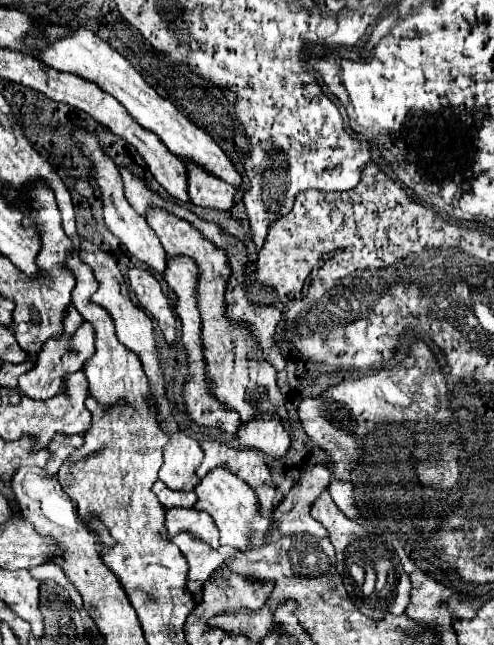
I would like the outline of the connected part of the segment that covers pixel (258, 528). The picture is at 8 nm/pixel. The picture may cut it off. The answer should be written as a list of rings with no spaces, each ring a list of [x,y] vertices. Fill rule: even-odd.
[[[217,466],[205,478],[201,478],[193,492],[199,498],[193,508],[197,512],[207,512],[213,518],[221,532],[221,544],[229,544],[237,550],[247,550],[247,546],[265,544],[265,534],[271,526],[271,520],[261,514],[261,504],[257,500],[255,490],[247,482],[237,478],[233,472],[229,472],[229,468]],[[249,534],[253,536],[253,542],[247,542]]]

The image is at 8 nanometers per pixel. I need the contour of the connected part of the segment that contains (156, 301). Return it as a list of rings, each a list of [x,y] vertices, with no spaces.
[[[131,268],[129,284],[139,300],[139,306],[157,320],[161,332],[165,334],[165,340],[171,344],[175,338],[177,318],[173,314],[171,300],[163,290],[163,282],[145,268]]]

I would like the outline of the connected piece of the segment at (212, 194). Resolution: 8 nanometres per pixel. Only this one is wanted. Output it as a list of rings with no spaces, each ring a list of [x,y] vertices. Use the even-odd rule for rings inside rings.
[[[189,158],[183,160],[187,168],[187,190],[189,200],[197,206],[207,206],[215,210],[229,210],[233,204],[235,188],[229,186],[225,180],[217,178],[215,174],[207,172],[197,162],[189,162]]]

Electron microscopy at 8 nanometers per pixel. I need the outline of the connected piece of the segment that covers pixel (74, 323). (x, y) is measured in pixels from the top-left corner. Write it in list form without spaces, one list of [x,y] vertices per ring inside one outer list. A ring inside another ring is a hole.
[[[69,304],[67,310],[63,312],[63,330],[65,330],[67,334],[73,334],[73,330],[75,330],[81,322],[83,322],[81,314],[79,314],[77,310],[73,310],[73,306]]]

